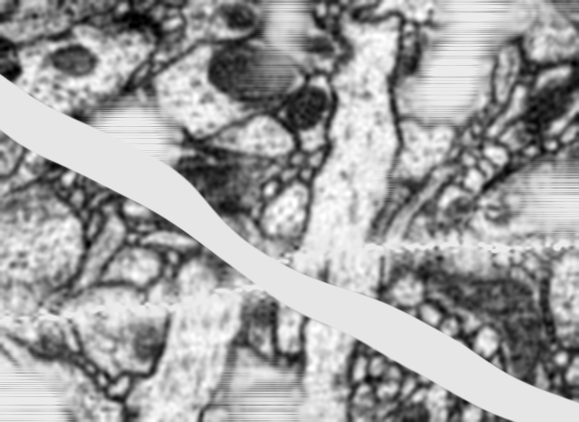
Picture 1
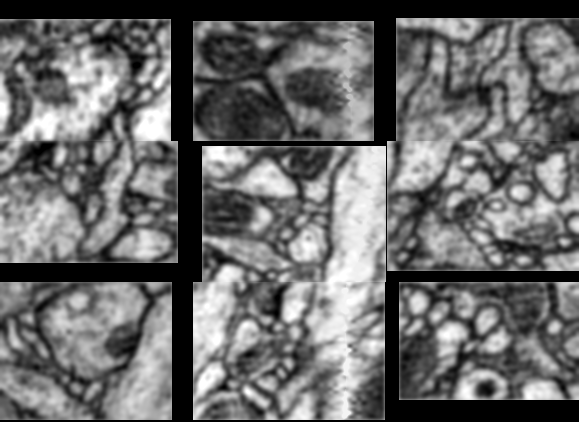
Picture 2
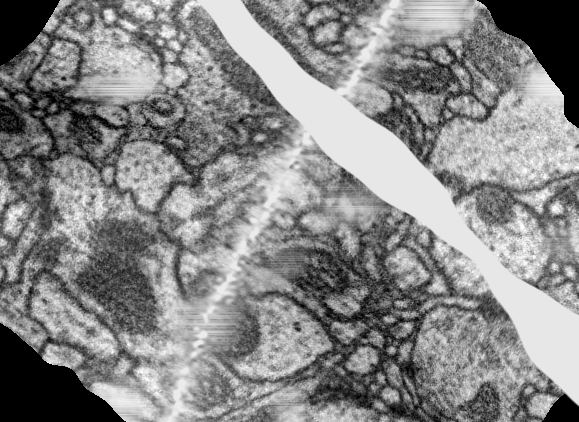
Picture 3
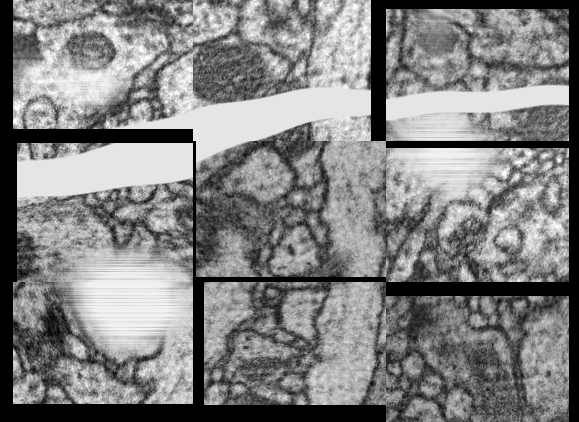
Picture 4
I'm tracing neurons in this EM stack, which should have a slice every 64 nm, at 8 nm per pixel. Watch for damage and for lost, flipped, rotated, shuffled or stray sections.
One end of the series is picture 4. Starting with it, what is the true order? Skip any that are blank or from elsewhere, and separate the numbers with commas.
4, 1, 2, 3

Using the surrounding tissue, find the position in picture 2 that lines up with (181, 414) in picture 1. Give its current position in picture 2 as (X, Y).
(158, 392)

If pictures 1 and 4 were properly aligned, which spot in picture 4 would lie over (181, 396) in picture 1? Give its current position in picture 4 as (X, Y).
(185, 370)

